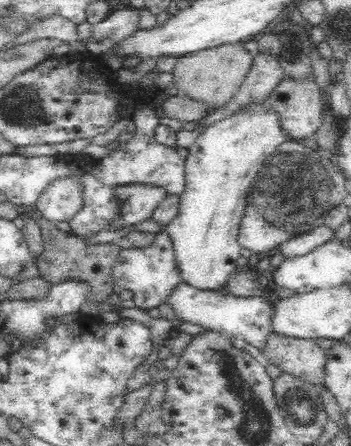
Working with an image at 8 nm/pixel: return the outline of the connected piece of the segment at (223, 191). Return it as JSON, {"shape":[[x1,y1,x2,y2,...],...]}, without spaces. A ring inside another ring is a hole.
{"shape":[[267,101,251,106,239,115,216,122,204,133,188,148,185,158,186,186,183,194,178,196,177,216,160,230,171,237,175,269,181,283,201,291,222,292,229,277,242,269,237,264,242,247,238,241,238,232,254,178,262,169,267,156,285,144,287,139,281,132,278,116,269,108]]}

